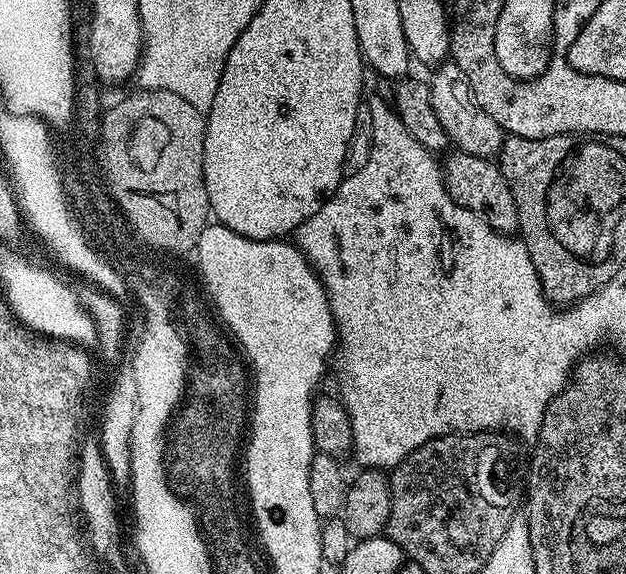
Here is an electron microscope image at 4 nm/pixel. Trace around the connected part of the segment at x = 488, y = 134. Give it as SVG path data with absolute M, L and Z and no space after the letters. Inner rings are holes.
M443 63L433 70L434 78L429 78L432 108L439 120L440 127L449 140L461 152L487 159L497 158L502 150L504 134L502 128L488 115L488 111L479 109L474 102L474 92L460 67L453 63Z

